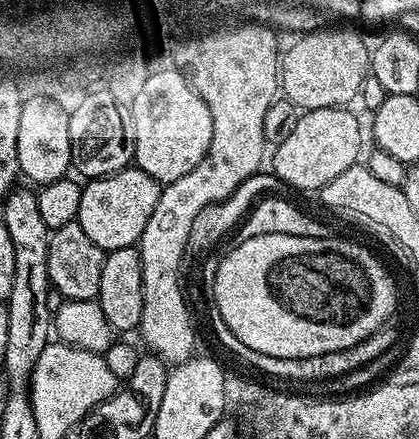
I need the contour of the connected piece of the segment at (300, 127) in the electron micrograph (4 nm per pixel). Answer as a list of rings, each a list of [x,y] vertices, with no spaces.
[[[324,107],[307,109],[299,116],[296,127],[284,143],[273,146],[274,167],[272,173],[283,186],[294,189],[321,191],[336,175],[348,171],[348,167],[359,164],[358,152],[362,149],[362,129],[358,117],[346,107]]]

